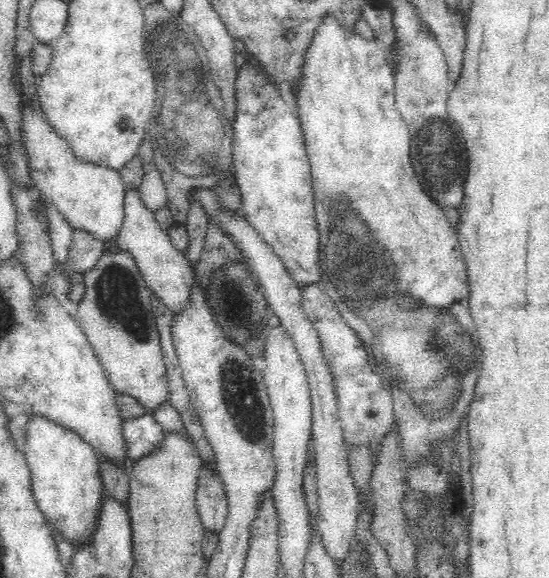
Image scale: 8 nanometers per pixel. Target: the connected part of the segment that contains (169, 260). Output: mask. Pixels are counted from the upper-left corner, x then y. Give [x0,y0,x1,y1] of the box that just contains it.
[116,189,197,316]

